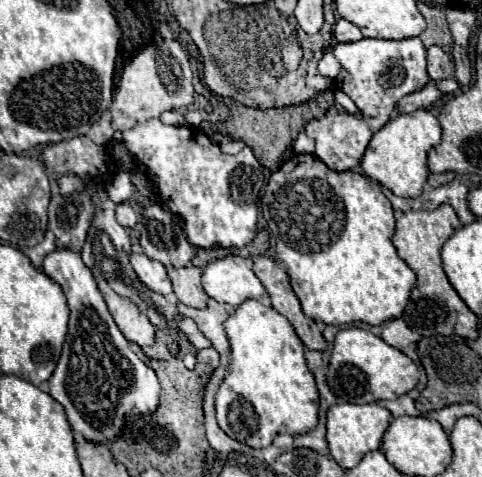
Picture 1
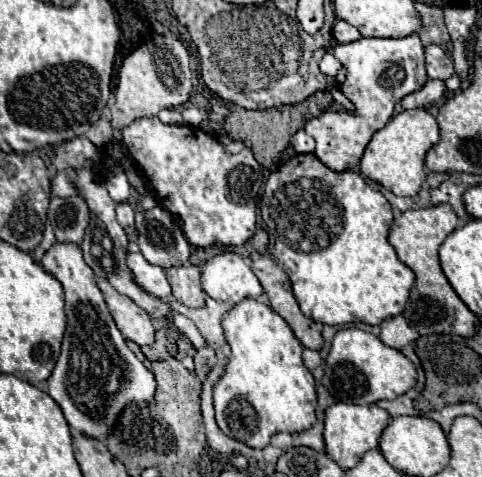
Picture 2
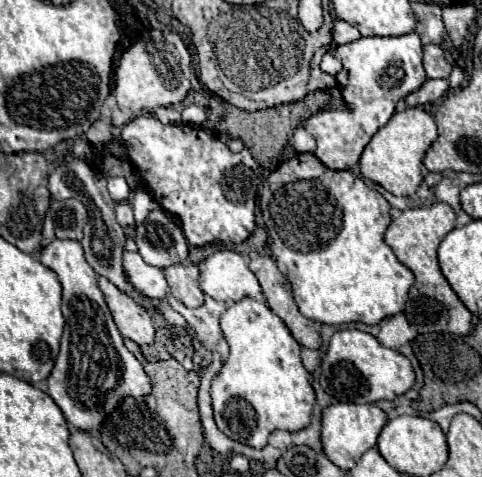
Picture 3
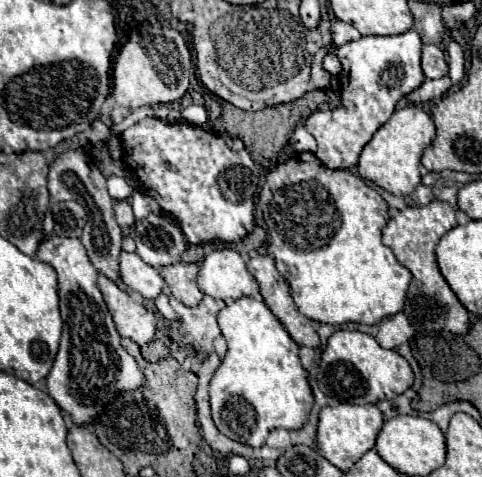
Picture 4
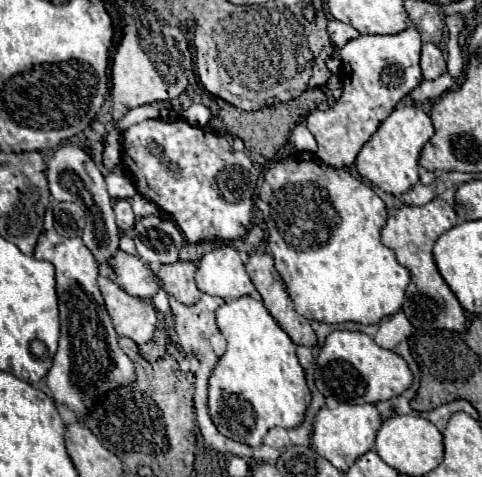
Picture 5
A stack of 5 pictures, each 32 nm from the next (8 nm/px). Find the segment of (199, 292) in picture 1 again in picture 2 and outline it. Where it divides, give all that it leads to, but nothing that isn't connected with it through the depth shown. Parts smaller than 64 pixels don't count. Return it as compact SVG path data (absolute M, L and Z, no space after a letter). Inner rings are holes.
M192 264L172 266L166 268L168 282L172 286L172 294L178 302L186 304L188 308L200 308L204 306L206 294L200 286L200 268Z

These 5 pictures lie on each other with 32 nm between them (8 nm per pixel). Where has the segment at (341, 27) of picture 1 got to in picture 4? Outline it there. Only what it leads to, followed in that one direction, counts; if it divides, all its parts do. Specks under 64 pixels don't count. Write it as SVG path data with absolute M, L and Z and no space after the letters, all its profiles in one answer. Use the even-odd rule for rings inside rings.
M334 20L332 22L330 34L332 34L334 46L342 46L342 44L346 44L350 40L358 40L360 38L360 32L354 26L350 26L346 22L340 22L340 20Z

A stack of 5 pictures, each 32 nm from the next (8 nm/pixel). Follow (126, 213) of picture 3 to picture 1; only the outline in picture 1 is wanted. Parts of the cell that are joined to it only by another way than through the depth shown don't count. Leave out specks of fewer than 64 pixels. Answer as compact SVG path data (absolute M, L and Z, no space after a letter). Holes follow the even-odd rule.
M128 202L118 204L118 206L116 206L116 220L118 220L124 228L134 228L134 224L136 224L136 220L138 220L138 212L136 212Z

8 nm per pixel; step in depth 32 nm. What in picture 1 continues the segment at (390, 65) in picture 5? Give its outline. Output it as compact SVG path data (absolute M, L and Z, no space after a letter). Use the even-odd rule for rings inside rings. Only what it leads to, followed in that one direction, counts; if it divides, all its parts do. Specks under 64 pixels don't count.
M362 38L358 42L336 44L334 56L338 58L342 72L336 78L340 88L358 106L360 114L326 114L320 120L306 124L306 134L316 142L316 156L332 170L344 172L356 168L370 138L390 120L394 106L406 94L424 88L430 82L426 72L426 48L420 38L404 40L380 40Z

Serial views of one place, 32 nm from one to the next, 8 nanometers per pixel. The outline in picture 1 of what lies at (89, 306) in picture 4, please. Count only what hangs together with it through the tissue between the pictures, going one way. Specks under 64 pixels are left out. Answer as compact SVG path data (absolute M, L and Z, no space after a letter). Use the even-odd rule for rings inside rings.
M56 248L52 250L44 262L42 262L42 270L52 276L52 280L56 280L62 286L62 292L66 296L68 302L68 310L70 310L70 320L68 320L68 334L64 340L64 348L62 348L62 356L56 364L54 374L50 376L50 396L60 402L64 406L66 418L72 426L72 430L92 442L112 442L118 434L120 428L124 426L124 416L130 412L134 416L142 416L142 414L150 414L158 408L158 378L152 372L152 368L148 368L128 346L128 340L124 338L124 334L118 330L118 326L114 324L114 318L110 316L106 302L96 286L96 280L92 276L92 270L82 262L80 252L72 250L72 248Z

